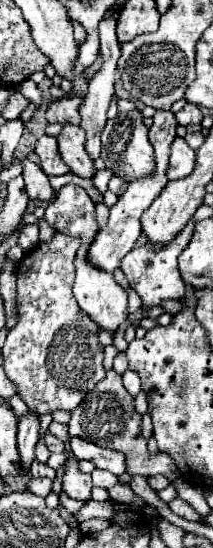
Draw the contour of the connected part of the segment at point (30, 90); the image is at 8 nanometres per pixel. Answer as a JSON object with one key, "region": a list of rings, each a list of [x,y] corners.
{"region":[[[26,79],[21,84],[20,92],[30,102],[32,102],[36,105],[39,105],[40,103],[42,103],[42,96],[40,95],[38,85],[34,81],[32,81],[31,79]]]}

